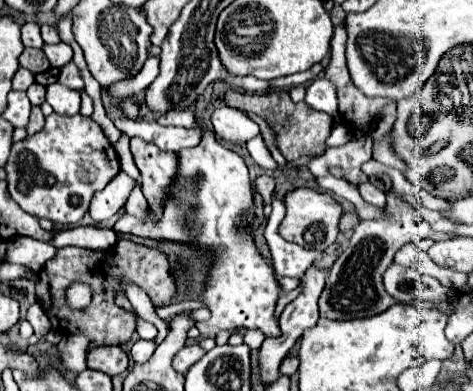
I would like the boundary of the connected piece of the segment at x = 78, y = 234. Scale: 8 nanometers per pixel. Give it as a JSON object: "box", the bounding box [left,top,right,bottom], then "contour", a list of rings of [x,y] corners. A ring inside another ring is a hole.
{"box":[51,227,117,251],"contour":[[[73,227],[73,229],[59,231],[51,239],[55,247],[73,245],[89,251],[107,251],[115,245],[115,241],[117,241],[117,235],[109,227]]]}

